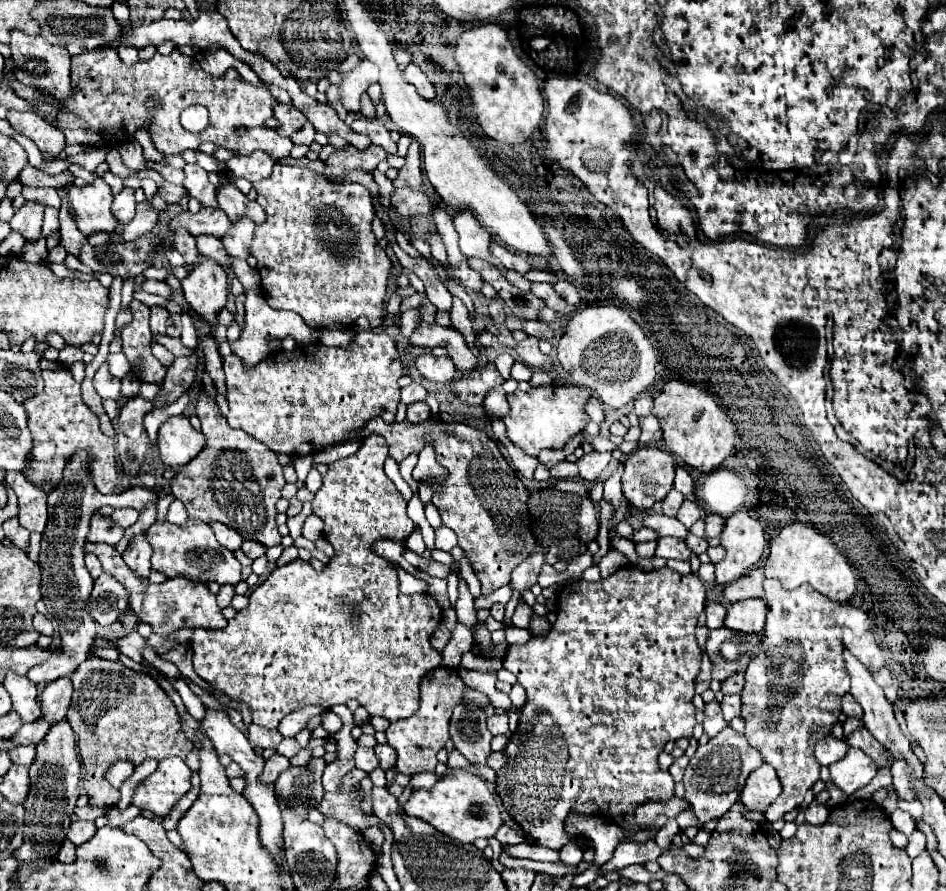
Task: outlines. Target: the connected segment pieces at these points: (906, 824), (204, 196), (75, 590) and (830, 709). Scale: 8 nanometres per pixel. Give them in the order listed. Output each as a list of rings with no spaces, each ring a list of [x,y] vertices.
[[[895,810],[895,812],[893,812],[889,818],[891,818],[891,822],[893,822],[895,830],[903,832],[905,836],[909,836],[909,834],[915,830],[915,820],[911,818],[911,814],[909,814],[909,812],[903,812],[903,810]]]
[[[187,164],[183,170],[185,170],[183,186],[187,188],[189,196],[197,198],[203,206],[217,206],[217,200],[215,200],[217,188],[209,182],[207,172],[199,164]]]
[[[79,452],[67,460],[67,466],[63,470],[63,480],[49,492],[49,522],[43,532],[41,540],[41,556],[39,564],[43,570],[43,584],[41,584],[41,594],[47,606],[47,616],[51,620],[57,620],[59,624],[59,634],[61,634],[61,656],[53,656],[47,662],[33,666],[27,672],[27,678],[33,684],[39,682],[51,682],[61,676],[71,676],[77,666],[87,658],[89,648],[95,644],[97,636],[97,624],[95,620],[85,612],[85,602],[91,596],[93,590],[93,578],[83,562],[83,546],[87,542],[87,532],[89,532],[89,522],[91,516],[105,504],[115,506],[115,508],[135,508],[141,512],[151,500],[153,504],[159,500],[157,492],[147,490],[143,486],[135,486],[120,493],[120,495],[103,495],[97,492],[93,478],[91,478],[91,462],[87,452]]]
[[[765,580],[765,602],[769,606],[767,624],[763,632],[763,642],[759,644],[755,654],[757,658],[753,658],[749,662],[749,668],[745,670],[745,688],[741,692],[741,716],[747,722],[745,738],[753,748],[761,752],[763,762],[771,764],[777,770],[777,776],[783,786],[781,796],[765,812],[765,818],[769,822],[775,822],[783,818],[785,812],[797,810],[805,798],[805,792],[819,780],[821,764],[817,764],[817,758],[813,756],[815,742],[827,732],[831,732],[841,712],[841,696],[849,692],[849,674],[841,656],[843,640],[839,626],[847,624],[855,632],[863,632],[871,628],[871,622],[863,610],[831,602],[817,590],[809,588],[809,584],[801,584],[795,590],[787,590],[779,580]]]

